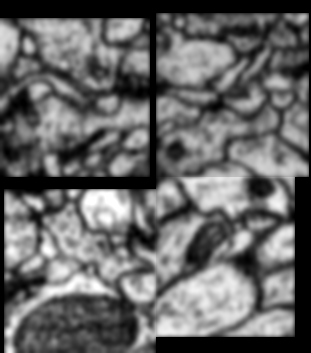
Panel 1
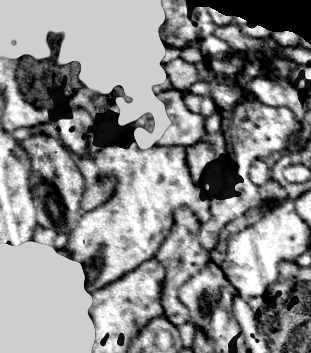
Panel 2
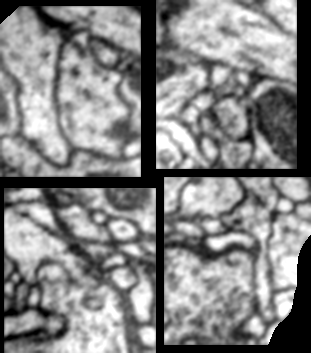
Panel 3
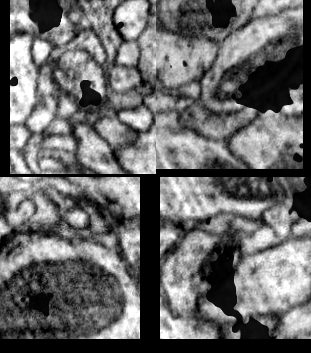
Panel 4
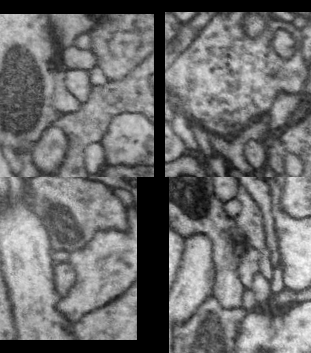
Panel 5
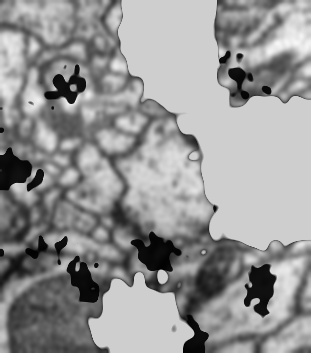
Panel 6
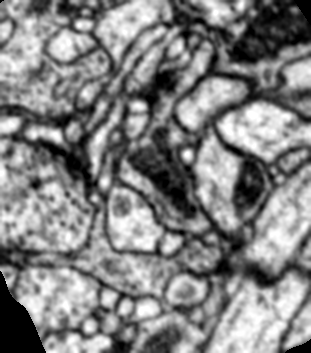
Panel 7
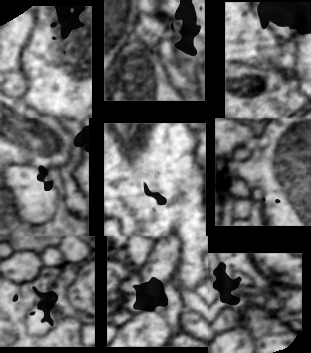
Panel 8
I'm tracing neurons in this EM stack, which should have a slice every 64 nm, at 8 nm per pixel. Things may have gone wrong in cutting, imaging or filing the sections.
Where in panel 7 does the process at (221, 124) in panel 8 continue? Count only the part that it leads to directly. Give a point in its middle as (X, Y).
(185, 291)

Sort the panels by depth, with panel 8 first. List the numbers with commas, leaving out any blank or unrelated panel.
8, 4, 6, 2, 1, 3, 5, 7

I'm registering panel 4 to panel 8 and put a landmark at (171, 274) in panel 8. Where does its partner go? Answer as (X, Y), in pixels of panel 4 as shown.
(65, 141)

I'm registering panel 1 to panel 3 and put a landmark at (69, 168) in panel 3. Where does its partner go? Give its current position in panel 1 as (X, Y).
(212, 146)

